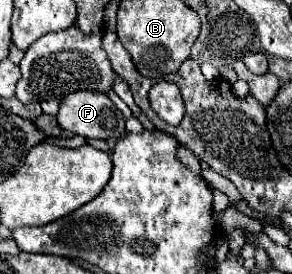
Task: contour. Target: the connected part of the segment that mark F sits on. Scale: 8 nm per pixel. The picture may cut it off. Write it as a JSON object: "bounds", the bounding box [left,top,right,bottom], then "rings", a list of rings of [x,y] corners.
{"bounds":[57,91,125,139],"rings":[[[77,91],[63,97],[57,113],[57,123],[63,131],[95,137],[119,139],[125,135],[125,117],[103,93]]]}

